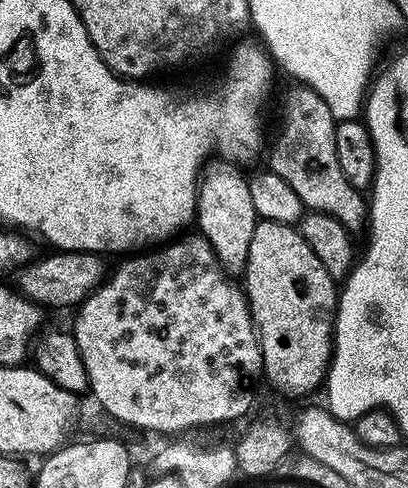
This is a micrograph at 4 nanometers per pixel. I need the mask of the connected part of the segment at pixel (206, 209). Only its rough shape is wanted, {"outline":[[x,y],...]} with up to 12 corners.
{"outline":[[209,164],[194,225],[220,266],[240,275],[257,223],[249,178]]}

